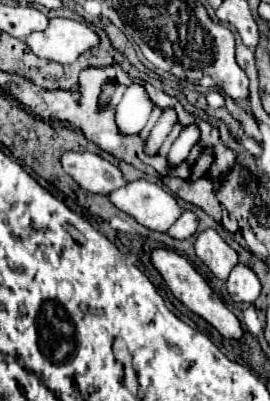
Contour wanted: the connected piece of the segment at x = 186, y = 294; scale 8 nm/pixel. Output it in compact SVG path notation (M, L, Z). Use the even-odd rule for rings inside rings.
M155 249L151 253L151 261L153 267L159 271L159 275L163 277L163 281L167 283L167 287L171 289L171 293L193 313L197 313L199 317L203 317L207 323L211 323L225 339L241 339L243 337L243 329L239 319L223 305L223 301L213 293L213 289L207 285L207 281L193 269L193 265L183 259L179 253L171 251L171 249Z

